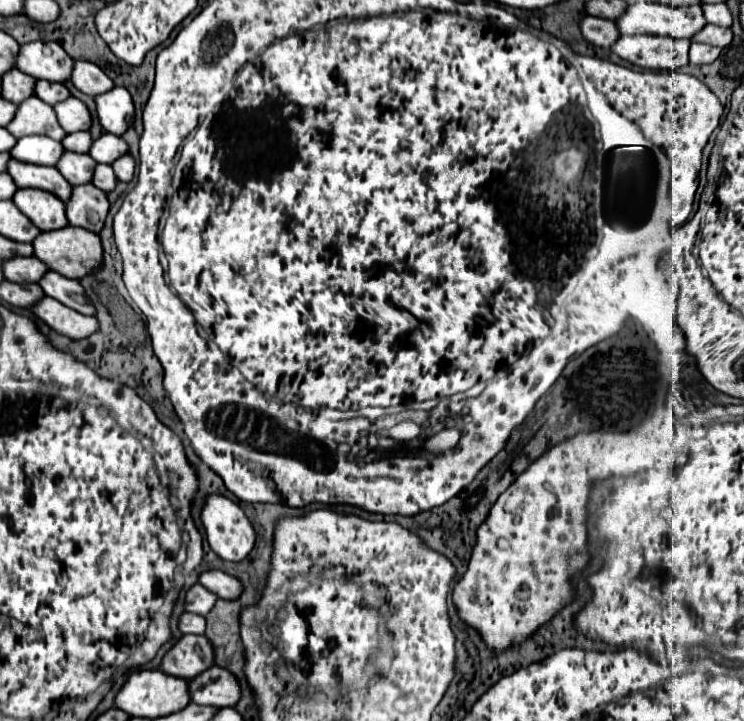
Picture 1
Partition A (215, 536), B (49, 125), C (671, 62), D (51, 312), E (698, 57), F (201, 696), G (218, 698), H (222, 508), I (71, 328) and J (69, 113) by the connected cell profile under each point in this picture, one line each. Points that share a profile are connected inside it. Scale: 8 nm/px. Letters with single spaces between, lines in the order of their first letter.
A H
B
C
D I
E
F G
J

